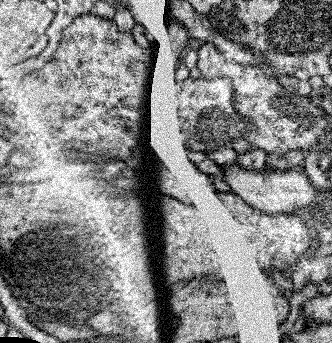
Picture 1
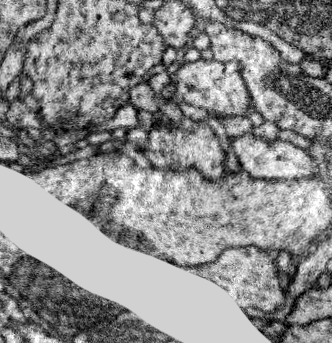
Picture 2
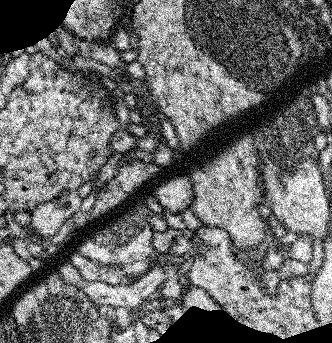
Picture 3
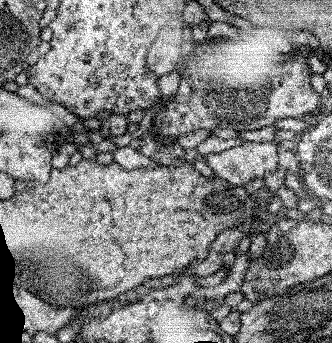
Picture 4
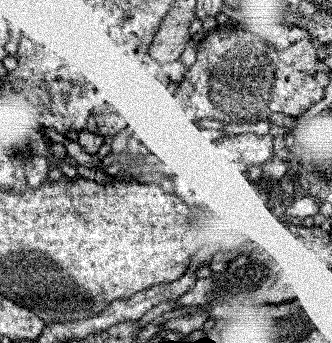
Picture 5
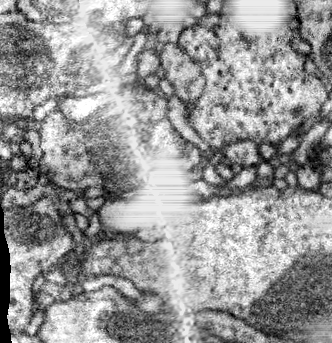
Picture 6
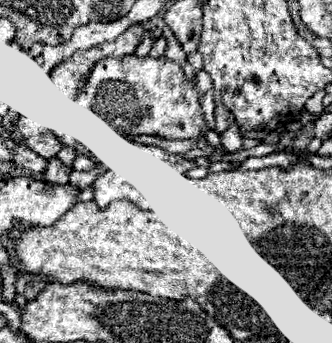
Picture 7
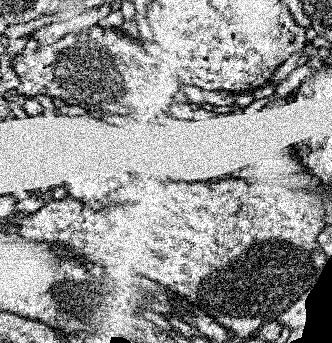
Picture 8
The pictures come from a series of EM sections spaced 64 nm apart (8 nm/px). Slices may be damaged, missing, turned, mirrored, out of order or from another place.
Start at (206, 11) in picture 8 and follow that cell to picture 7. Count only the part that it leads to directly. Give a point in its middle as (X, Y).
(263, 63)

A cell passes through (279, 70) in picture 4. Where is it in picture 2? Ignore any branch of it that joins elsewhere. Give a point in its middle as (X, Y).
(219, 89)

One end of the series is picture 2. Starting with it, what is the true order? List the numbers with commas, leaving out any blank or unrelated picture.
2, 1, 7, 3, 8, 6, 5, 4

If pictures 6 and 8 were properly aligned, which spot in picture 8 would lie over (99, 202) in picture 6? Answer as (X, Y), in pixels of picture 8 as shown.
(55, 110)

